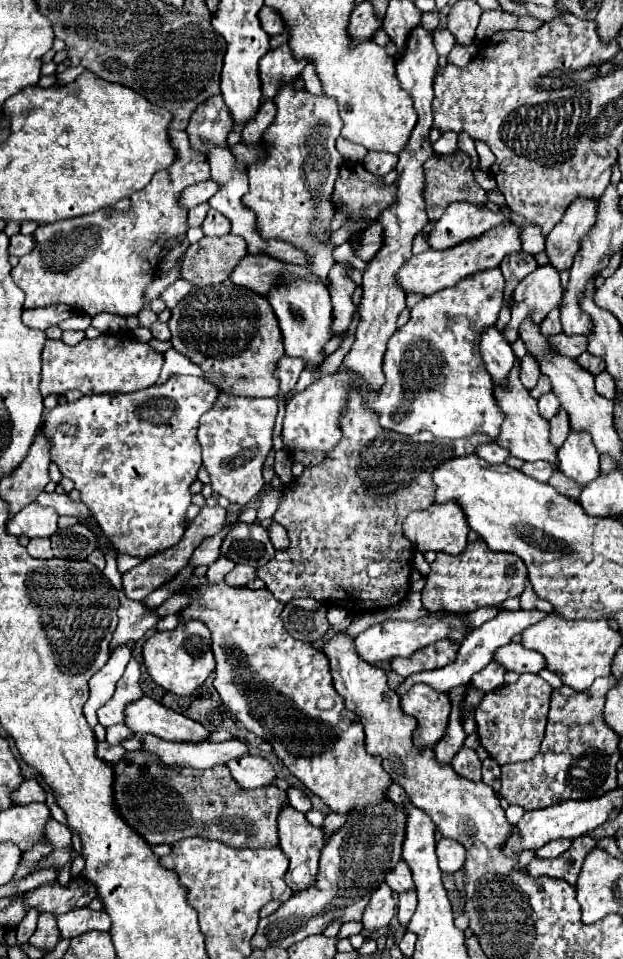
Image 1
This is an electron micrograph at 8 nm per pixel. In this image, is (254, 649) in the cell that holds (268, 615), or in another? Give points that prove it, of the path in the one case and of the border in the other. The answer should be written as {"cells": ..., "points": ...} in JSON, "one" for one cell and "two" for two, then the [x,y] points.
{"cells":"one","points":[[258,634]]}

